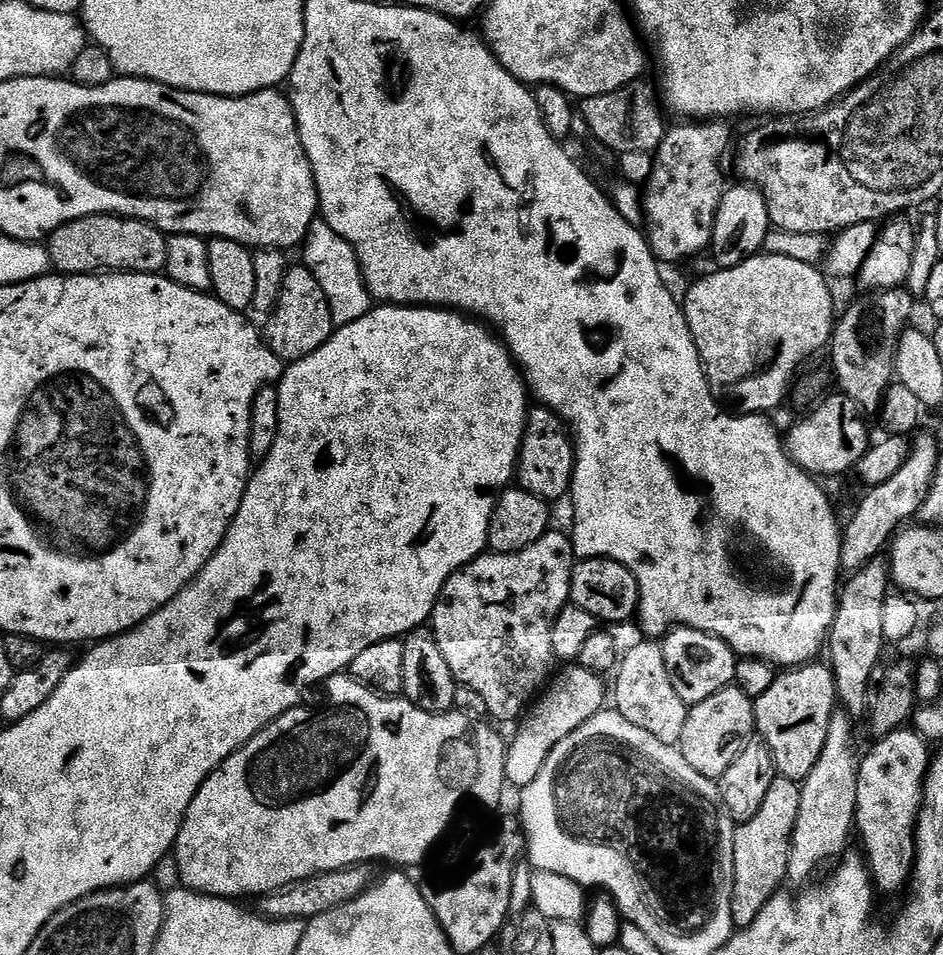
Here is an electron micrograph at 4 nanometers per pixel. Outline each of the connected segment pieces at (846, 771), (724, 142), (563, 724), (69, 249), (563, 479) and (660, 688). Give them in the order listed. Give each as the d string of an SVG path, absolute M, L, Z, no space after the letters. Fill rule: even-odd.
M837 710L832 713L830 718L830 730L826 734L826 746L822 746L822 754L810 770L810 774L800 784L800 793L802 802L798 805L798 822L794 826L792 835L792 849L788 859L788 879L787 883L800 884L804 886L809 883L808 880L827 860L835 861L845 855L848 842L848 835L851 837L856 823L856 791L858 790L858 770L860 769L860 760L858 752L856 756L856 744L852 741L853 717L849 716L843 710Z
M676 122L669 127L667 134L662 138L662 142L657 146L656 151L652 158L652 169L650 170L650 178L647 184L643 185L643 223L648 224L646 227L646 235L648 238L648 245L650 250L656 256L657 261L661 265L667 266L667 264L680 264L683 260L692 260L699 252L707 253L709 251L712 235L714 234L714 218L718 214L718 206L722 202L724 197L724 189L726 187L726 181L724 181L724 155L728 151L731 153L732 148L732 128L731 123L728 122Z
M568 666L565 672L557 671L554 679L543 689L542 695L531 705L530 711L519 721L520 729L510 740L504 754L504 778L516 790L523 790L538 778L538 770L546 766L546 758L562 738L574 734L605 707L604 680L598 672L579 666ZM560 672L560 673L559 673ZM556 680L556 681L555 681Z
M105 214L102 216L87 216L71 220L63 224L58 230L54 230L47 237L46 247L52 267L57 273L69 276L87 276L89 274L107 274L109 272L146 272L160 274L166 266L166 246L168 245L165 233L148 224L144 220L134 220L130 216L114 216Z
M529 407L520 456L516 459L515 483L538 498L555 502L569 495L575 465L576 449L567 424L549 408Z
M652 638L641 639L641 644L636 644L632 649L623 653L622 659L615 669L616 676L616 704L615 711L622 714L622 718L626 718L626 722L634 722L634 726L638 726L648 733L654 734L654 738L658 738L658 742L666 742L667 744L679 745L682 738L682 730L686 727L686 718L688 717L689 705L682 702L682 698L678 698L678 693L674 691L674 685L670 682L670 674L666 674L666 658L664 657L664 645Z

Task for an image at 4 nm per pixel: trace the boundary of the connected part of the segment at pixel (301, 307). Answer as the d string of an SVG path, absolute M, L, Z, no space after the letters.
M292 266L284 273L282 290L278 294L276 309L267 317L265 328L262 328L264 344L277 358L285 362L301 360L318 346L330 339L334 331L331 320L330 306L326 294L318 284L318 279L305 266Z

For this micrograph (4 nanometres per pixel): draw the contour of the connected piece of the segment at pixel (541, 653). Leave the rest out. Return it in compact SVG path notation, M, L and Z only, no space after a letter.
M550 530L521 552L481 554L465 568L455 572L441 590L430 617L438 650L442 650L442 658L446 658L457 685L461 689L469 688L484 703L493 721L519 721L549 683L554 672L552 664L557 663L556 655L552 652L552 627L558 614L570 603L573 567L571 539L565 533L563 536L556 530Z

